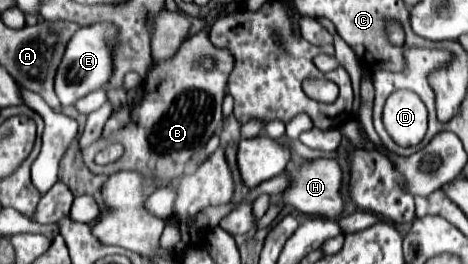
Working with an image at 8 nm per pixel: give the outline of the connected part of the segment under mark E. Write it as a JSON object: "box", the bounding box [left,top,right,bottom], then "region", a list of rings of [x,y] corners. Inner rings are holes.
{"box":[56,24,118,106],"region":[[[94,24],[94,26],[86,26],[80,28],[72,40],[68,42],[66,54],[60,62],[58,74],[56,74],[56,94],[62,102],[62,106],[72,106],[76,100],[80,100],[82,96],[98,90],[98,88],[106,88],[108,82],[112,80],[114,68],[112,68],[112,42],[118,36],[118,28],[114,24]]]}

